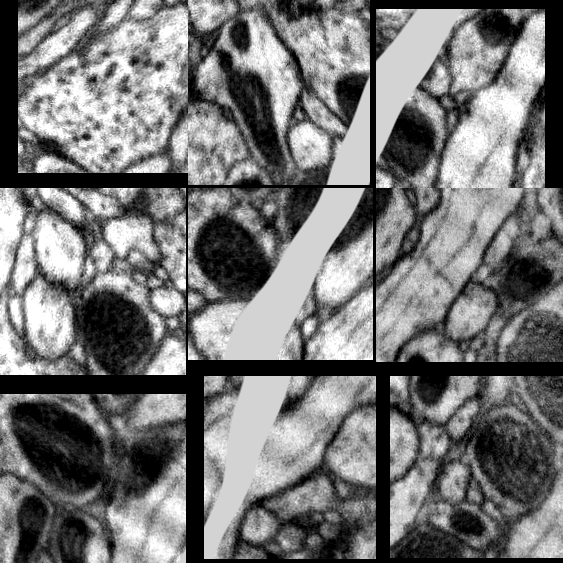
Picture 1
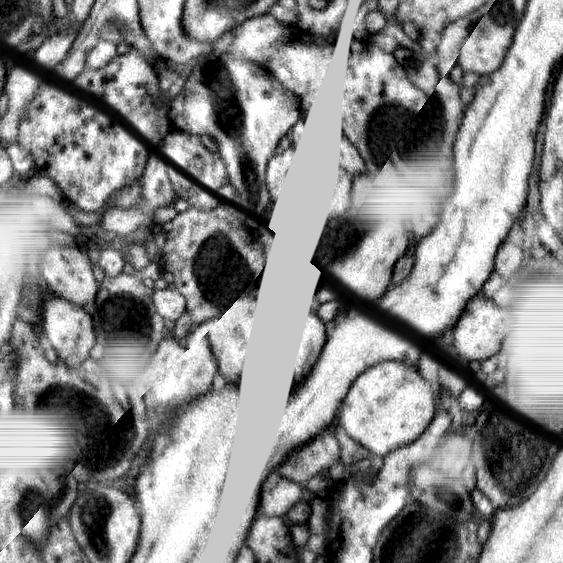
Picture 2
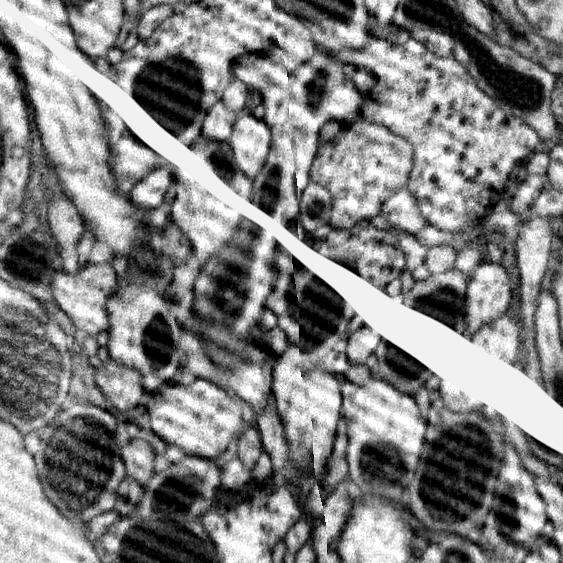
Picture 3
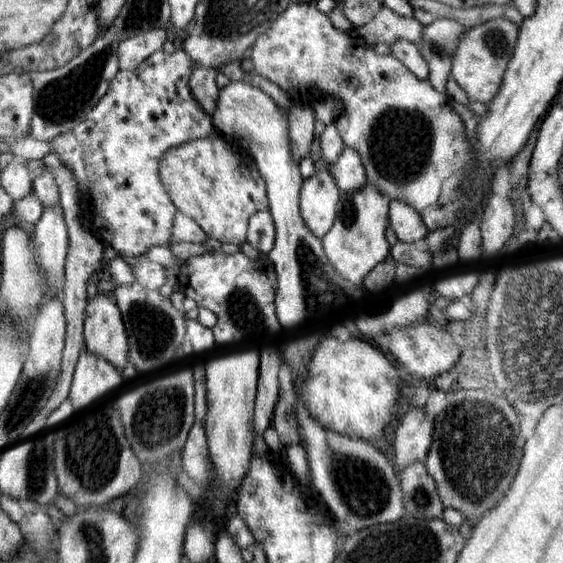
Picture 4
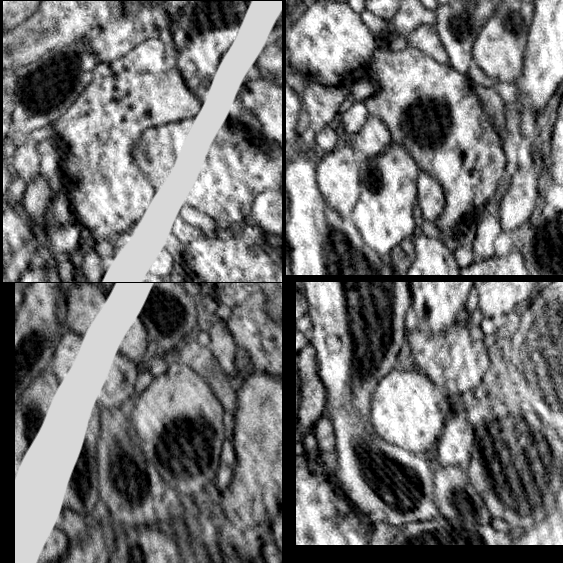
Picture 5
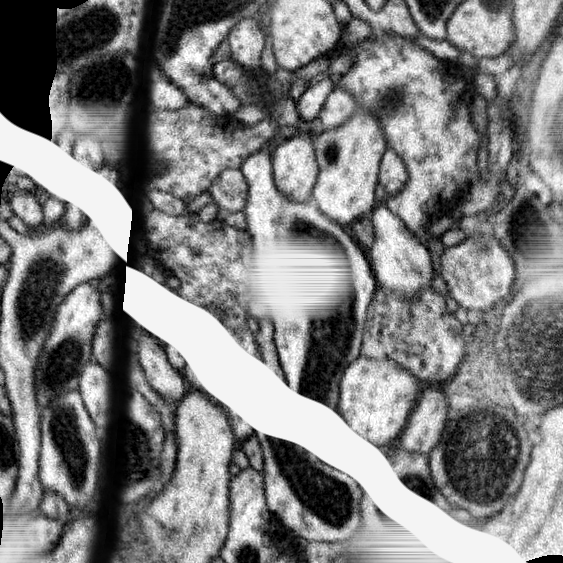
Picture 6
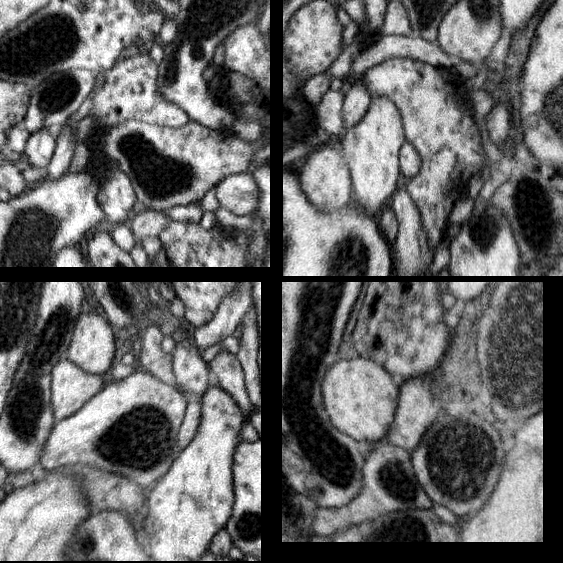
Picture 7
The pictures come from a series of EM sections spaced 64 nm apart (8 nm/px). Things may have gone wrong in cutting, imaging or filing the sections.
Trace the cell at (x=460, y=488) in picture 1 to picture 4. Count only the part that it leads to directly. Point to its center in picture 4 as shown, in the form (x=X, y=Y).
(x=414, y=437)

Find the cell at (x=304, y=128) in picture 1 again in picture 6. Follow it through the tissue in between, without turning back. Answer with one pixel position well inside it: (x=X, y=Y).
(x=295, y=167)

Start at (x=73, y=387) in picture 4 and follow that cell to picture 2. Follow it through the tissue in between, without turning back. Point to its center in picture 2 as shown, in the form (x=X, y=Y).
(x=68, y=328)

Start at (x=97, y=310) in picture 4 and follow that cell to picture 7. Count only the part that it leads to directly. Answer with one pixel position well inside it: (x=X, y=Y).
(x=92, y=346)

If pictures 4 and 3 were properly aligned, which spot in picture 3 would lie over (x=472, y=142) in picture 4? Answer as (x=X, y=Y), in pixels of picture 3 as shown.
(x=89, y=111)

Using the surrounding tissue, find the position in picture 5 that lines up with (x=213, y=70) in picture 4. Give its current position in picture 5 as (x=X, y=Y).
(x=213, y=53)

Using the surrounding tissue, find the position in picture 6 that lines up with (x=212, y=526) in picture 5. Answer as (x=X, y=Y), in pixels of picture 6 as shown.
(x=153, y=531)

